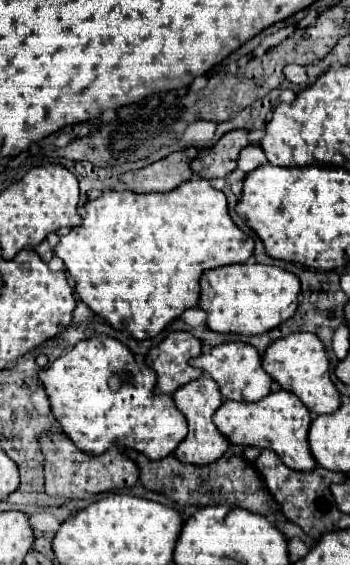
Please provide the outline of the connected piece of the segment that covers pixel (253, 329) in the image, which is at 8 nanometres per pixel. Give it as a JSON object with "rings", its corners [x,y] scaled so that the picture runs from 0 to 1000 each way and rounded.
{"rings":[[[743,465],[646,469],[577,483],[566,543],[589,550],[589,579],[600,586],[749,593],[840,558],[851,543],[851,519],[851,490],[800,473]]]}

